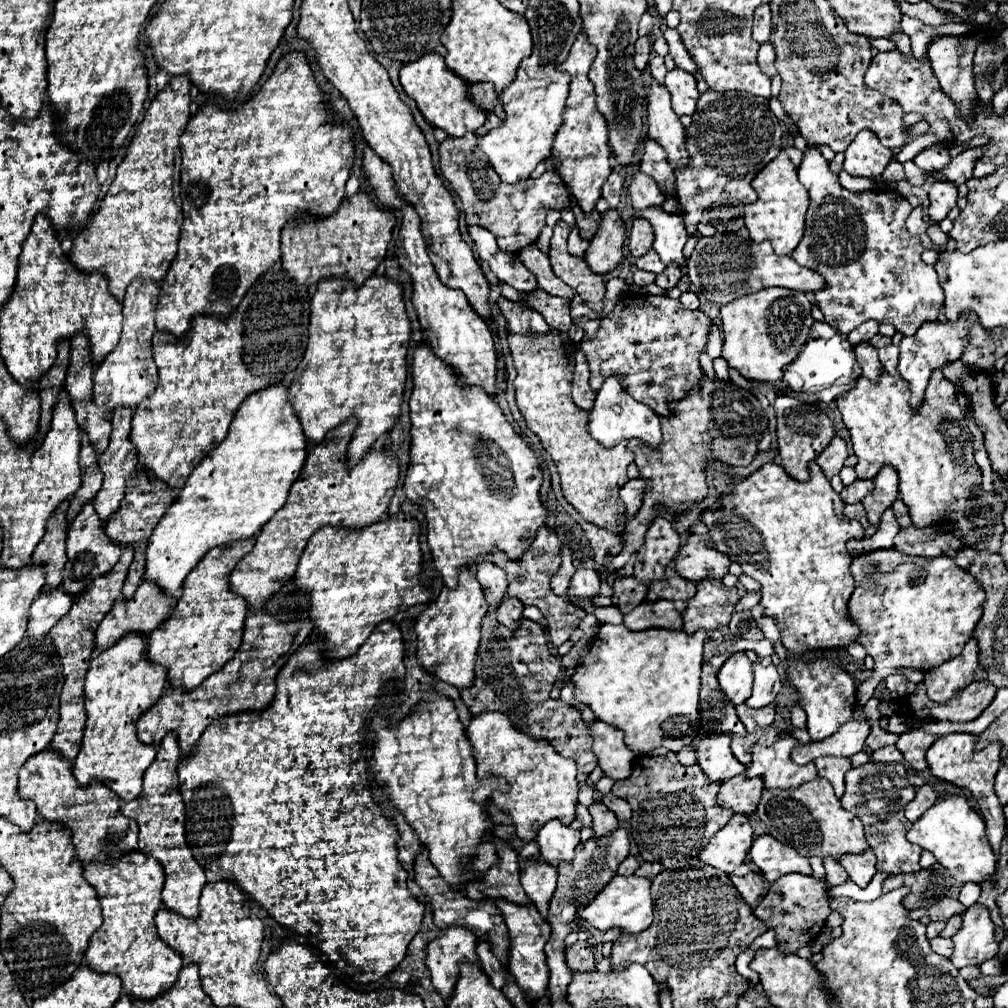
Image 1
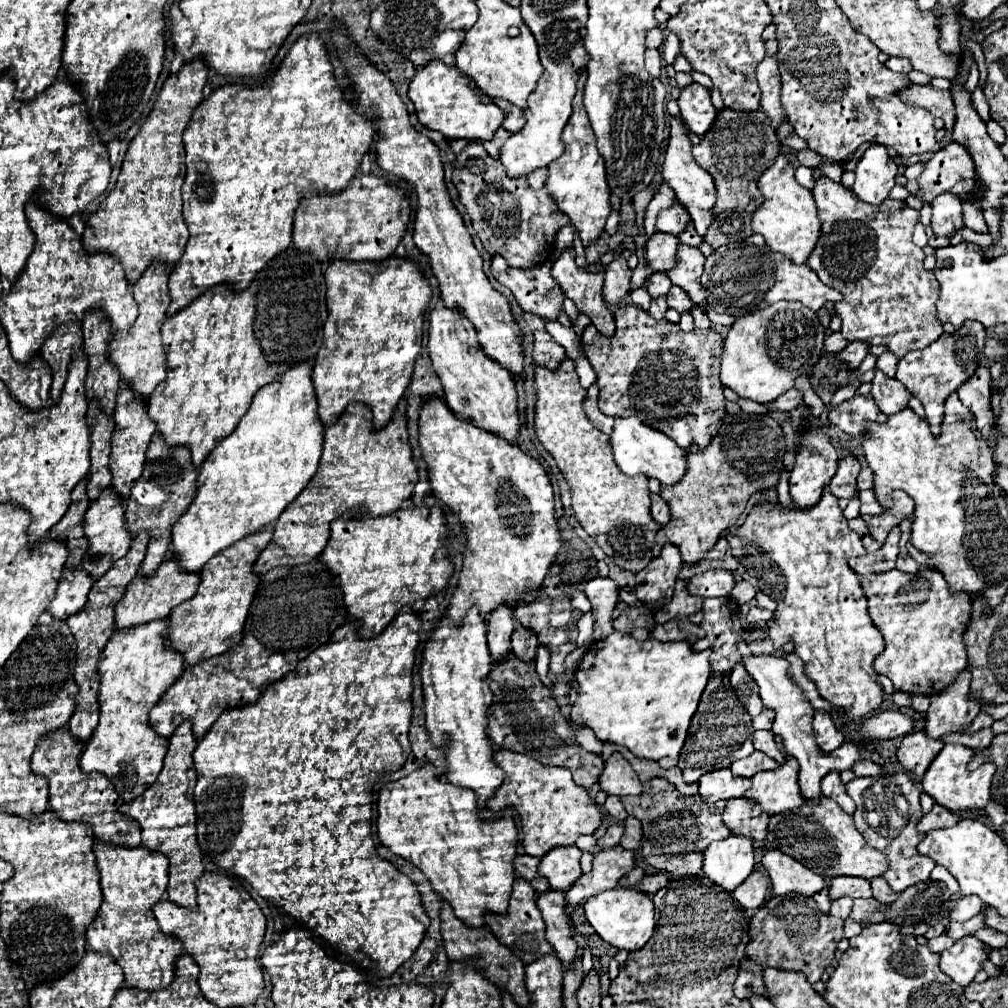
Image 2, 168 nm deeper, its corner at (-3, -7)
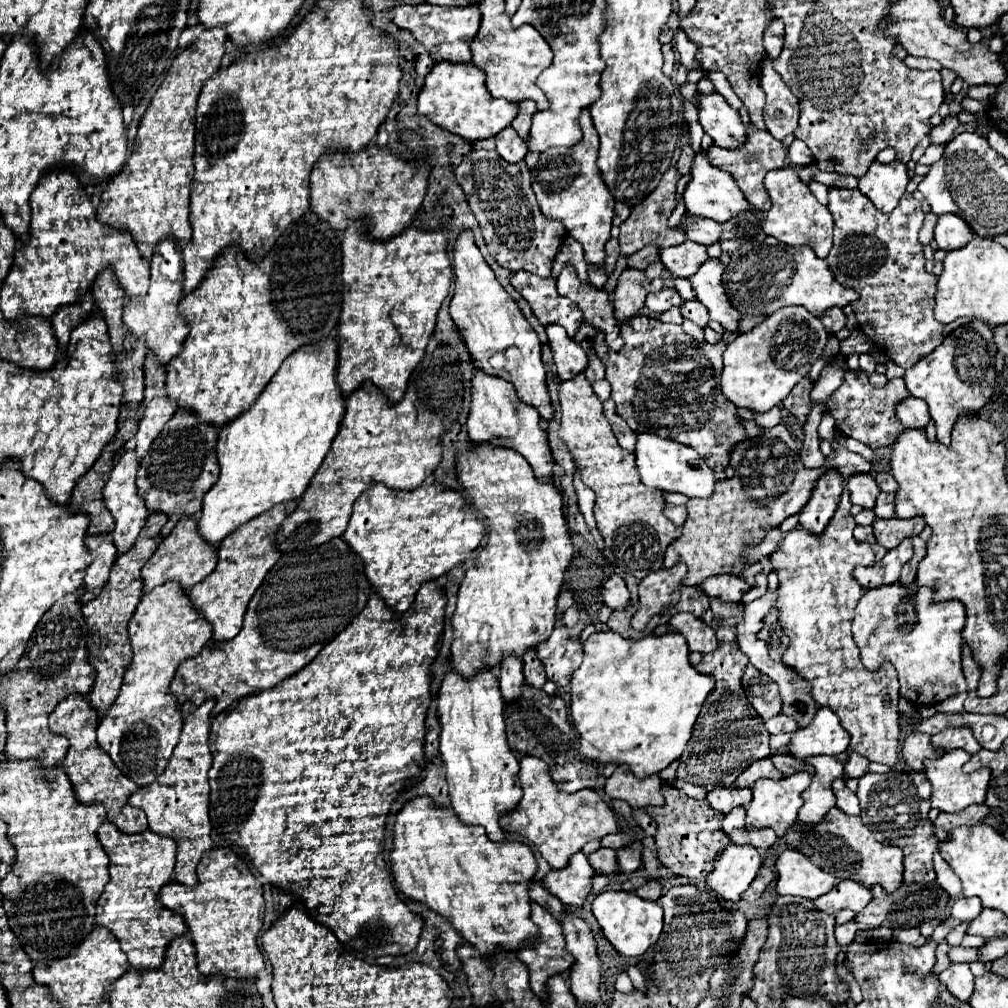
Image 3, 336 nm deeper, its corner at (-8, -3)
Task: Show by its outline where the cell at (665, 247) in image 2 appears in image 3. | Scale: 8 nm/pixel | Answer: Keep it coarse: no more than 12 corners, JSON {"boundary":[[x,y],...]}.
{"boundary":[[685,241],[661,249],[663,265],[689,277],[707,259],[707,247]]}

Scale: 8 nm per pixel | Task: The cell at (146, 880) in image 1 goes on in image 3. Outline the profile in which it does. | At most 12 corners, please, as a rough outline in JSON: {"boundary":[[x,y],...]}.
{"boundary":[[97,829],[111,879],[95,925],[133,969],[159,969],[185,921],[159,901],[177,845]]}

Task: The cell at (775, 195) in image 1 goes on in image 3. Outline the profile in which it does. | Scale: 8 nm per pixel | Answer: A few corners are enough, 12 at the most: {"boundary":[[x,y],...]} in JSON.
{"boundary":[[795,169],[765,175],[767,235],[825,259],[833,215]]}

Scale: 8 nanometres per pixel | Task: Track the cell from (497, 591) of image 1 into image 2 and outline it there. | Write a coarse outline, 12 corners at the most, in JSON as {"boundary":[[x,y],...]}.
{"boundary":[[506,605],[488,615],[488,647],[496,663],[512,653],[518,623]]}

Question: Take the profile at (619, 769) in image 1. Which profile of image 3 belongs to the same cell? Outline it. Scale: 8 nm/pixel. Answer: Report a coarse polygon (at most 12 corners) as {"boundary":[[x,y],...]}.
{"boundary":[[617,765],[605,793],[631,807],[663,805],[659,775]]}

